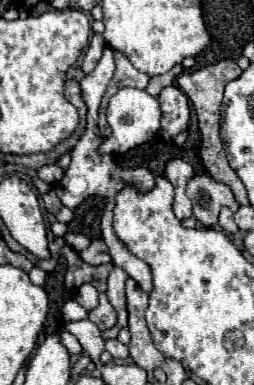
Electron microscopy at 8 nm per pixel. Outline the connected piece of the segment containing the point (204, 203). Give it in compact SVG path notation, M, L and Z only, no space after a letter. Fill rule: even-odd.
M208 174L194 176L186 186L186 196L194 204L194 218L206 228L218 224L218 212L222 206L238 210L232 190L226 184L212 180Z

